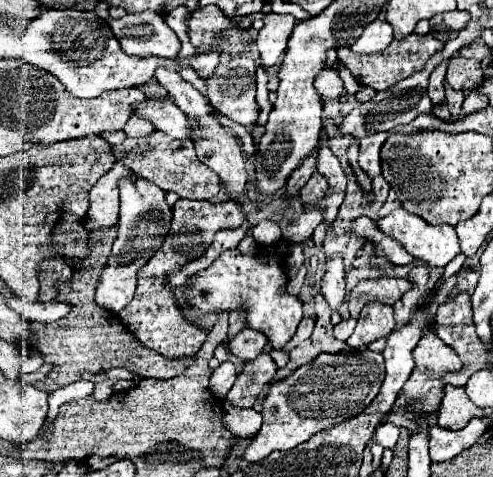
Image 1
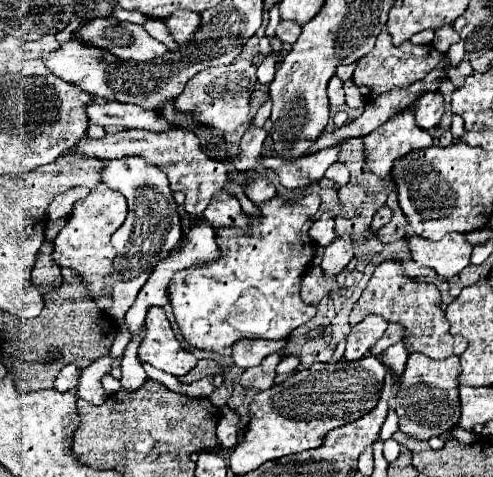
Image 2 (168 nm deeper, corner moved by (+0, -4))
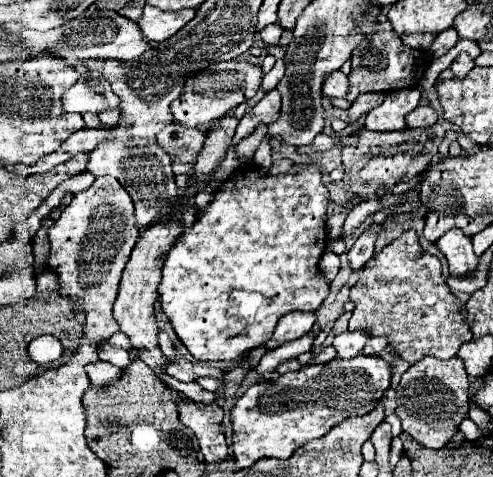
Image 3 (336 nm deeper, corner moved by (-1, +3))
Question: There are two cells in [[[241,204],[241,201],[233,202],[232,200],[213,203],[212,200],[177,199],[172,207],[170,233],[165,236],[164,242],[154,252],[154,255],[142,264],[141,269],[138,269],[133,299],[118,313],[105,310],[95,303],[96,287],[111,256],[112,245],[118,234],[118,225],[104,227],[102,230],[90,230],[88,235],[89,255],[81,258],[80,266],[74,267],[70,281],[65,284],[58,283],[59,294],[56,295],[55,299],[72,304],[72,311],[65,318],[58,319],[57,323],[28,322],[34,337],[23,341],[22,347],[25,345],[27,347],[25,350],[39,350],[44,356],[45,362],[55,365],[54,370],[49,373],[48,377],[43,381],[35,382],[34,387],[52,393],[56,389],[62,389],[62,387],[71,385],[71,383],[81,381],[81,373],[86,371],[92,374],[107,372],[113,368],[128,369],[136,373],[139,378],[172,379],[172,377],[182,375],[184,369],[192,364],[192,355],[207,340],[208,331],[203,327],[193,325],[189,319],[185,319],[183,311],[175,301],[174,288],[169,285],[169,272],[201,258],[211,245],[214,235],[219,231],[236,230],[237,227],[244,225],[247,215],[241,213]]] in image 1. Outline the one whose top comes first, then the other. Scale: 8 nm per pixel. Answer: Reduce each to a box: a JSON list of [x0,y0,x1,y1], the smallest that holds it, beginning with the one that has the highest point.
[[118,199,247,358],[22,225,192,393]]

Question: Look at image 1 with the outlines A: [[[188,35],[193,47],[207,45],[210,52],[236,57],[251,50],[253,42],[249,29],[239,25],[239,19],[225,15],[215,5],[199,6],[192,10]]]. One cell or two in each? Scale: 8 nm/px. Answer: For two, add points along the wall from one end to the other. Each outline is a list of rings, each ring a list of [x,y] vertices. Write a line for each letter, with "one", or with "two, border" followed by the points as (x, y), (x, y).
A: one

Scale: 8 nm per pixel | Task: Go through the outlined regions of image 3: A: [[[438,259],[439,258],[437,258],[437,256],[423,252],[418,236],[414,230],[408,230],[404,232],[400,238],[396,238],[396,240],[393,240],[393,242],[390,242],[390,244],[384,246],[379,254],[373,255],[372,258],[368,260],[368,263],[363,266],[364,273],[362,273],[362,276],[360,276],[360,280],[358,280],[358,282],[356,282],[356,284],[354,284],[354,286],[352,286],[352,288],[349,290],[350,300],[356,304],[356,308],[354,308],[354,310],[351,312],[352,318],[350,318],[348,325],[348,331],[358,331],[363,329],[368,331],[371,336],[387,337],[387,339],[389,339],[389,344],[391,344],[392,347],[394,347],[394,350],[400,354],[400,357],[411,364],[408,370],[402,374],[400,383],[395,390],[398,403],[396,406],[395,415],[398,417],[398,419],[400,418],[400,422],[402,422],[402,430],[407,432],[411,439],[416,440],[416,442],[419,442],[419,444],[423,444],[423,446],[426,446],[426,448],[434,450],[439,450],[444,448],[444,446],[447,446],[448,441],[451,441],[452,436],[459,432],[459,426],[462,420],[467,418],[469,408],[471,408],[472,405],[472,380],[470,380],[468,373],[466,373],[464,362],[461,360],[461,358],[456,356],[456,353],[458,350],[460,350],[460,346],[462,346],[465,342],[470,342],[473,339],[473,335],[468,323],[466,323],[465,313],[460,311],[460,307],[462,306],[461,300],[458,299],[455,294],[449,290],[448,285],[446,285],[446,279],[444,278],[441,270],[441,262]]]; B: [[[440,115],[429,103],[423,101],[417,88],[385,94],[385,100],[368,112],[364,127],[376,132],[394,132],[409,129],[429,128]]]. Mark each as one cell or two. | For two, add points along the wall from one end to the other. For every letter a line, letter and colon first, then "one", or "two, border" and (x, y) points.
A: two, border (455, 356), (439, 359), (428, 354), (411, 365)
B: two, border (422, 100), (405, 116), (407, 127)

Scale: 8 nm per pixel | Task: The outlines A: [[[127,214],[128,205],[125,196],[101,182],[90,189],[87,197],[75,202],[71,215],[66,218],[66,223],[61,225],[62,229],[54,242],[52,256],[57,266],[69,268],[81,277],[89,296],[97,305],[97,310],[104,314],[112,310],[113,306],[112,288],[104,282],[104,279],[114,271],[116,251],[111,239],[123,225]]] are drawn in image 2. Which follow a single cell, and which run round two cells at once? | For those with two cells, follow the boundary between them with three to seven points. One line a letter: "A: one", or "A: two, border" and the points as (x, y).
A: one

